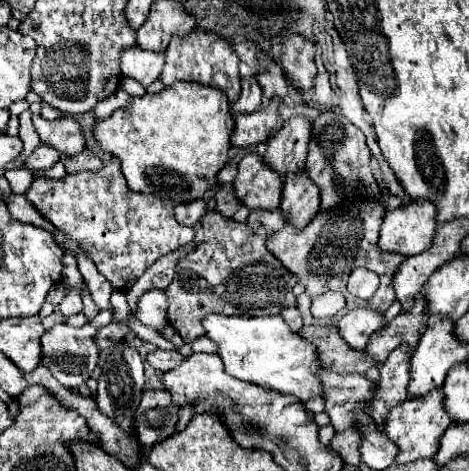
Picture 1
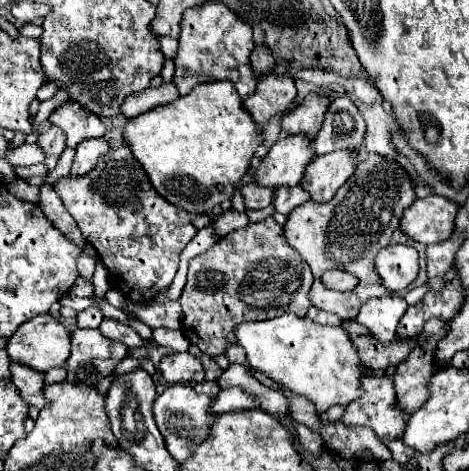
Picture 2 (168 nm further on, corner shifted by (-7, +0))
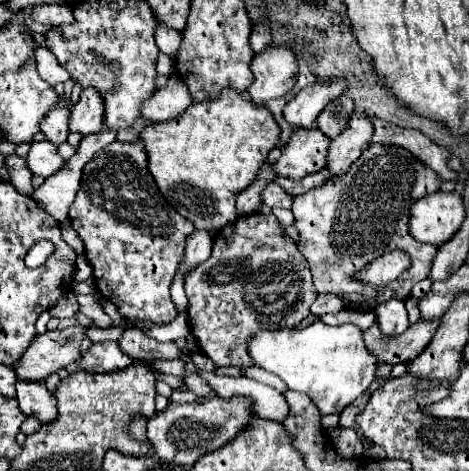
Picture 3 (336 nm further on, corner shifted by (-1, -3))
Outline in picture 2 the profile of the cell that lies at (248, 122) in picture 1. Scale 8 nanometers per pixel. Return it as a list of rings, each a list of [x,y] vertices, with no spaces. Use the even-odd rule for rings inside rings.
[[[264,73],[258,79],[258,87],[244,99],[244,107],[250,111],[254,121],[264,127],[270,117],[282,113],[292,105],[296,97],[294,79],[282,73]]]

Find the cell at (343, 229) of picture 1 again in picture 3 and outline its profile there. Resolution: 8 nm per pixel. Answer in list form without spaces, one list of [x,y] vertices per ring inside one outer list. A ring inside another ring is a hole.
[[[370,144],[350,170],[326,184],[294,198],[294,228],[300,234],[296,240],[298,250],[310,264],[314,286],[318,294],[336,294],[350,310],[374,310],[376,304],[390,298],[406,300],[412,286],[428,278],[436,246],[422,244],[408,234],[410,206],[426,194],[436,192],[440,186],[438,176],[420,164],[410,152],[396,146]],[[400,248],[410,254],[412,266],[398,278],[398,286],[388,288],[362,288],[352,280],[352,274],[372,262],[376,256]]]

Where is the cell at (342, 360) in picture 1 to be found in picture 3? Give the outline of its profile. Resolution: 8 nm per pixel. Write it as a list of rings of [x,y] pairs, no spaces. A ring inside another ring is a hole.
[[[416,322],[404,334],[386,336],[378,330],[378,324],[364,330],[364,344],[368,352],[384,364],[404,364],[414,360],[418,354],[424,352],[426,344],[434,336],[438,322]]]

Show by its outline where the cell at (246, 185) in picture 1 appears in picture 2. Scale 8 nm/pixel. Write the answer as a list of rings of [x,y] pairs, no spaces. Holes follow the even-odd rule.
[[[302,133],[286,135],[268,151],[260,167],[254,169],[254,179],[258,185],[266,187],[298,185],[314,155],[316,153],[308,137]]]

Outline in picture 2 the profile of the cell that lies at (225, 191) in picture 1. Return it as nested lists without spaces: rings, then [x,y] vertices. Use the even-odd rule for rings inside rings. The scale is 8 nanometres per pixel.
[[[256,183],[244,185],[242,195],[244,195],[246,209],[264,209],[266,205],[272,203],[274,191],[276,189],[272,189],[272,187],[262,187],[262,185],[256,185]]]

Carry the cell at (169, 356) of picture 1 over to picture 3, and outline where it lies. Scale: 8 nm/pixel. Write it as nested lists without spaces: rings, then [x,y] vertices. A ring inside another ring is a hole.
[[[190,374],[190,376],[186,376],[184,378],[184,384],[186,384],[186,388],[190,390],[190,392],[194,392],[196,396],[200,396],[200,398],[206,398],[208,394],[210,394],[210,384],[200,376],[200,374]]]

